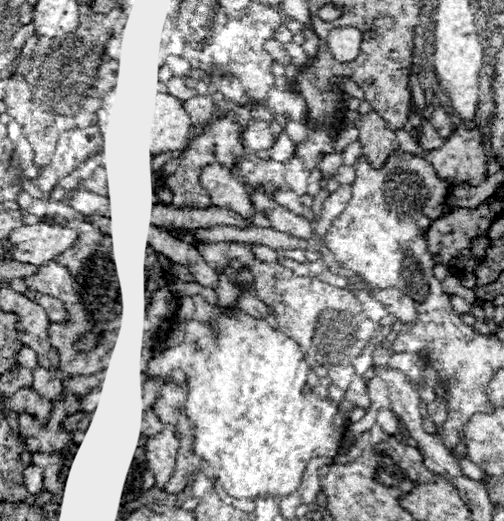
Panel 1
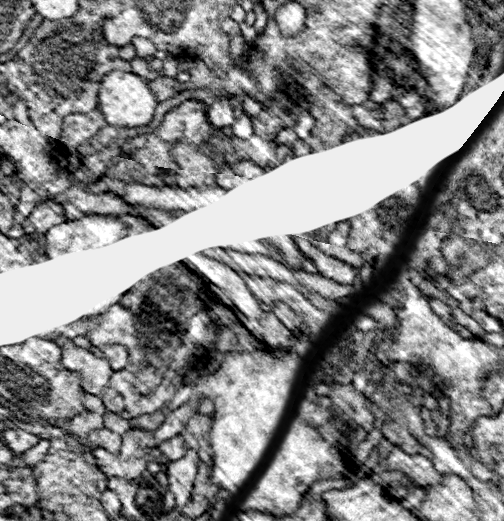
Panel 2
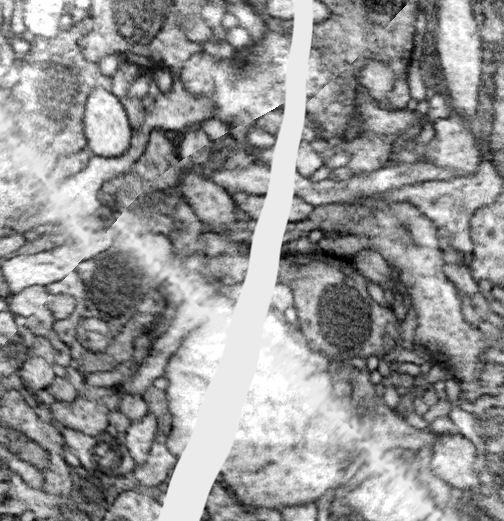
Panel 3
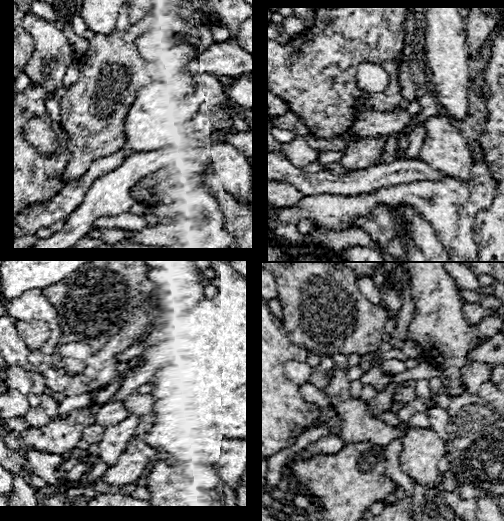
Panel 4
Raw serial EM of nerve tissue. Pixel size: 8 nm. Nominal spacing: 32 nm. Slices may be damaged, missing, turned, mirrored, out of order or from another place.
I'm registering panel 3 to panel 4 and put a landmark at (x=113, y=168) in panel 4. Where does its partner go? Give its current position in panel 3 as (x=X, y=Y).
(x=78, y=169)

